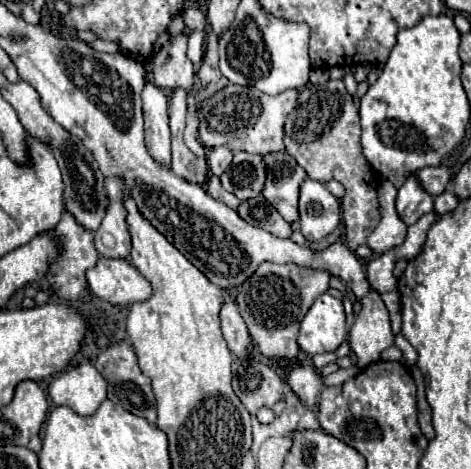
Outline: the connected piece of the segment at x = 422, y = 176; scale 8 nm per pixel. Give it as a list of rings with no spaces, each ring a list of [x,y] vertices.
[[[440,165],[440,167],[424,167],[424,169],[414,171],[412,175],[418,179],[420,187],[432,197],[440,195],[446,189],[446,183],[450,181],[450,171],[444,165]]]

